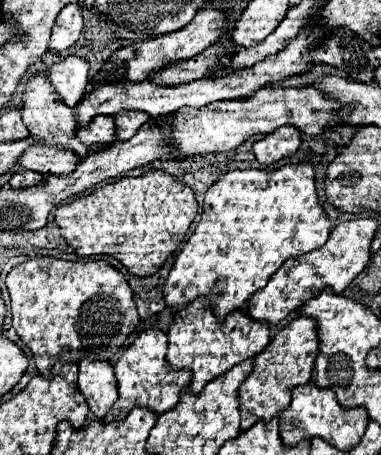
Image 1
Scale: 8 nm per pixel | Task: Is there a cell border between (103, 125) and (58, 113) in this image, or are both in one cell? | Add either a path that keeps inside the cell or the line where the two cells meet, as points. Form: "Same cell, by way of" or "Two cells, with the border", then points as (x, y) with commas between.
Two cells, with the border (77, 129), (76, 136), (79, 136), (80, 140), (83, 141), (85, 145), (88, 145), (89, 147), (96, 145), (97, 147), (102, 148)

